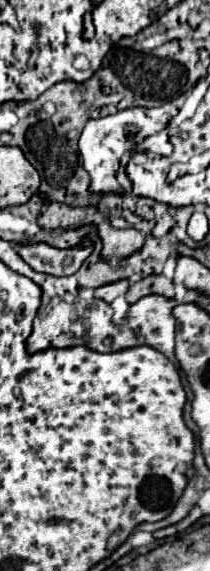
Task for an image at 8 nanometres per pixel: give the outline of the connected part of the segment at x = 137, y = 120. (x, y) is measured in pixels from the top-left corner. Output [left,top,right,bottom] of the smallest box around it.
[80,92,188,192]

